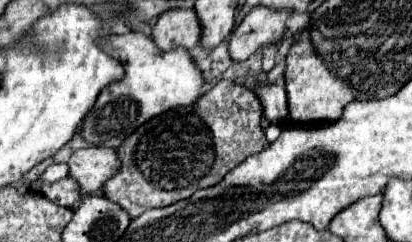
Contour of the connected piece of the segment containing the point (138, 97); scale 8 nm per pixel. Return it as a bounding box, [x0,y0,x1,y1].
[83,32,205,144]

